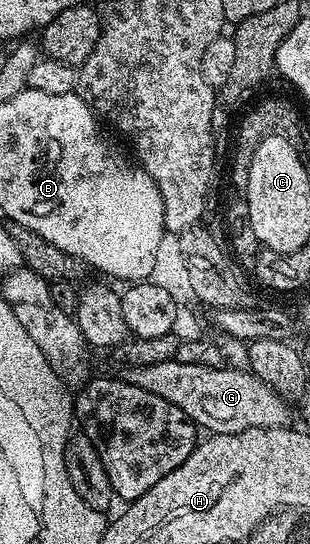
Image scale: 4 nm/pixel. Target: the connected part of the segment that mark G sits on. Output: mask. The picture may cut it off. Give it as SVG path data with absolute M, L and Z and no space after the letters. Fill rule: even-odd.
M175 357L160 361L160 365L127 366L125 370L127 383L164 397L176 409L184 409L186 416L210 435L235 435L253 427L284 427L291 422L287 400L246 369L184 365Z

